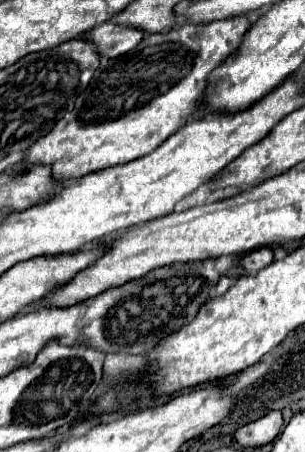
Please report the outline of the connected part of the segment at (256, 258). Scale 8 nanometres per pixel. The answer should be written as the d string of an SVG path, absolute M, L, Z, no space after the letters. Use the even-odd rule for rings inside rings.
M260 247L256 251L250 251L242 257L244 261L244 269L246 273L258 273L260 269L268 267L272 261L274 261L274 253L270 247Z

